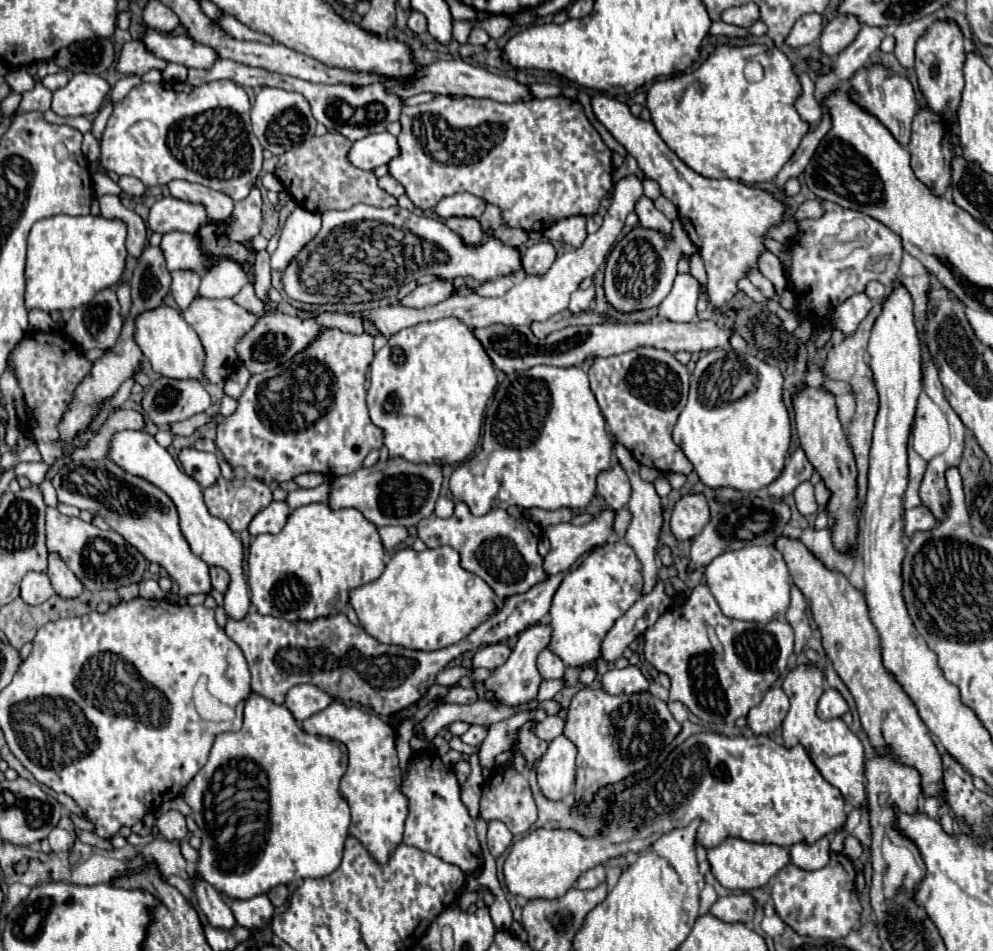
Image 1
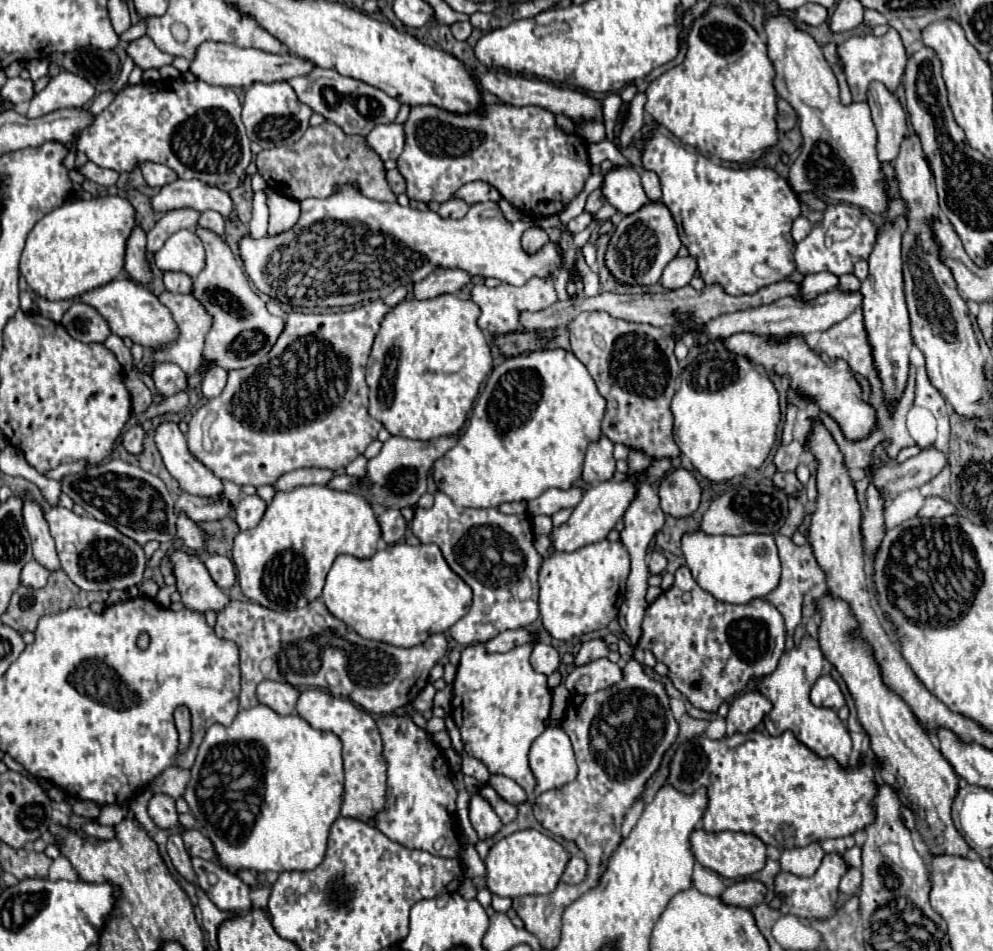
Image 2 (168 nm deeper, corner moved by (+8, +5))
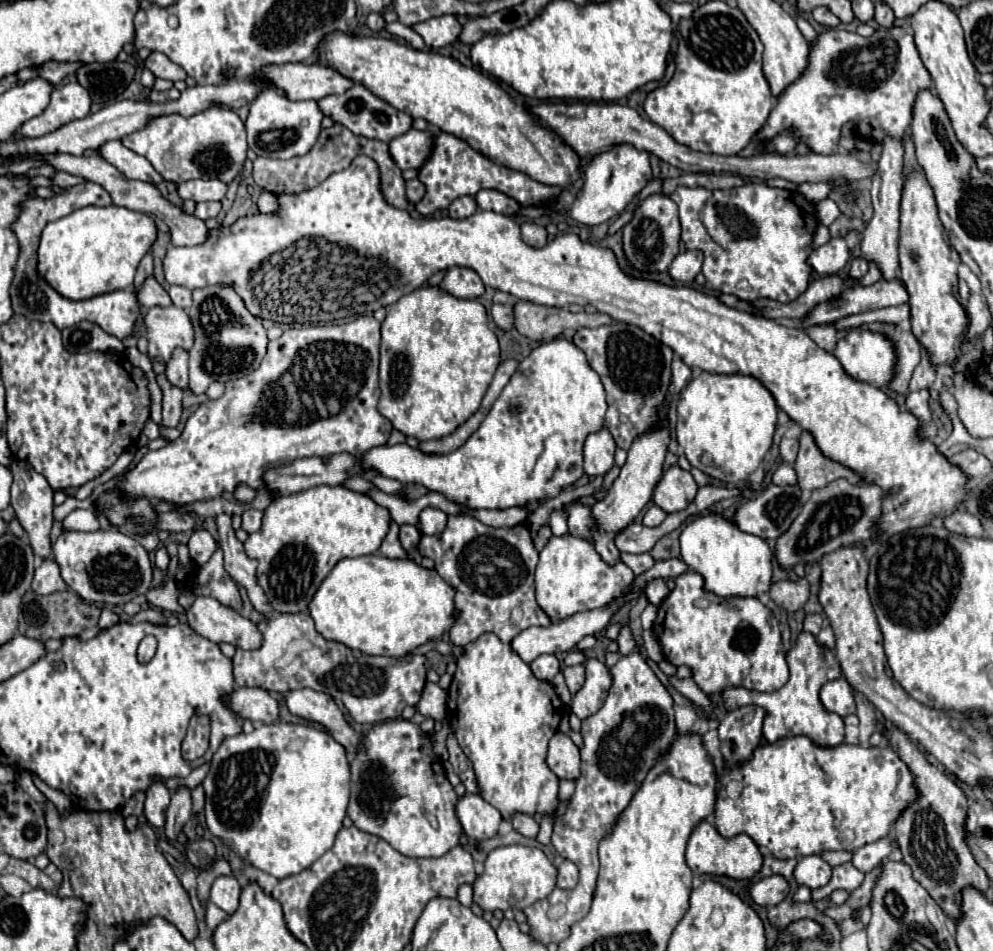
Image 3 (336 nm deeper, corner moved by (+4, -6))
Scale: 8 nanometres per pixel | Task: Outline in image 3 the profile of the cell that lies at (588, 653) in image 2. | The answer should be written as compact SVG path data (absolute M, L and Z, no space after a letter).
M578 664L578 666L570 666L570 668L564 668L562 670L564 678L566 678L566 684L568 684L568 690L570 694L574 696L578 692L578 688L582 688L582 680L584 680L584 666Z

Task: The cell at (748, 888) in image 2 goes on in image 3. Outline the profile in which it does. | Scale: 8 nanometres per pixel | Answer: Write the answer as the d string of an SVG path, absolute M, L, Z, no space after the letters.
M776 874L762 878L758 884L754 884L750 896L758 906L776 906L788 896L788 892L790 892L790 884L786 882L784 876Z

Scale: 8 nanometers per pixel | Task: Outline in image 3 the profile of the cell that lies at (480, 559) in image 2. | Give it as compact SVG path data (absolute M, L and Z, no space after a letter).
M448 516L446 530L440 536L422 536L418 552L436 562L436 572L456 590L454 596L454 624L450 626L450 642L464 648L484 632L494 632L502 642L512 642L522 630L530 626L550 626L552 620L542 612L534 598L534 568L538 564L538 552L532 544L530 532L524 524L512 528L492 528L478 522L472 516Z

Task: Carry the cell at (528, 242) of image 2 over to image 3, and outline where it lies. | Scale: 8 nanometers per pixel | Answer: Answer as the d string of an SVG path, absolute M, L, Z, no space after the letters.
M524 222L520 226L522 230L522 240L532 246L532 248L542 248L546 244L546 228L534 222Z

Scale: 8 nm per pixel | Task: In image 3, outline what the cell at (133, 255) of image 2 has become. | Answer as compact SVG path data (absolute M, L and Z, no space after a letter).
M150 276L150 278L144 280L142 288L138 290L138 302L144 308L148 308L148 306L162 306L162 308L172 306L172 300L170 300L168 292L156 282L154 276Z

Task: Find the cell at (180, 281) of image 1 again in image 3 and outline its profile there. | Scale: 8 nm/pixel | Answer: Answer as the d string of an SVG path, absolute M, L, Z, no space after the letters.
M170 286L168 294L170 294L174 306L178 306L182 310L190 308L190 304L192 304L192 292L188 288L184 288L184 286Z

